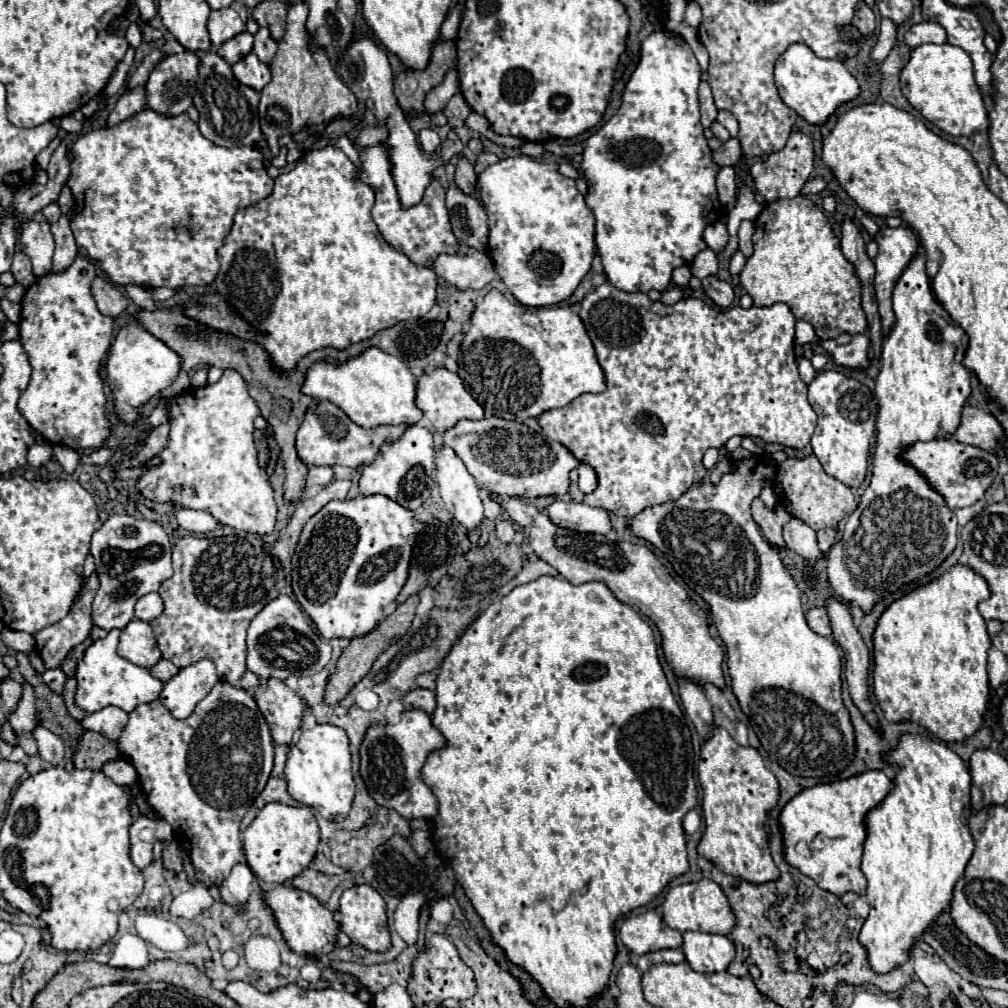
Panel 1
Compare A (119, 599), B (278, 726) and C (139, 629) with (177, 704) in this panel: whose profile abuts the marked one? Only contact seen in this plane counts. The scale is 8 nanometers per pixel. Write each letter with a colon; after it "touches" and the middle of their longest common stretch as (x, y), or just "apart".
A: apart
B: apart
C: apart

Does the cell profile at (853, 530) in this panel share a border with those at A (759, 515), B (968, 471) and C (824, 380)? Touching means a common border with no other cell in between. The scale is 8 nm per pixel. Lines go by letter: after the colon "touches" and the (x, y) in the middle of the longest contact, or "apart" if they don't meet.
A: touches (782, 531)
B: touches (922, 472)
C: touches (877, 409)

